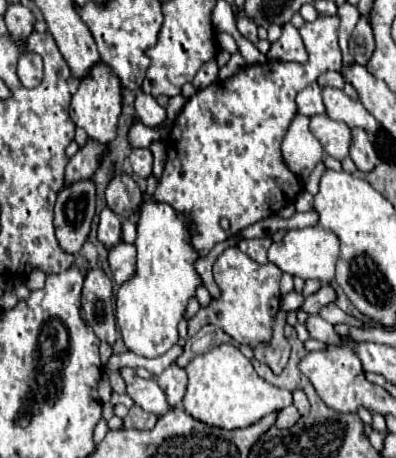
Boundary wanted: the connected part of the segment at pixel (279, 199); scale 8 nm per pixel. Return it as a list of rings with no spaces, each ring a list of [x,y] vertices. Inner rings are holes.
[[[318,14],[314,22],[306,22],[300,28],[304,46],[310,52],[310,58],[304,64],[266,60],[264,64],[246,66],[238,74],[210,84],[186,100],[182,112],[178,114],[166,136],[166,168],[154,196],[158,202],[170,204],[178,216],[186,216],[194,222],[190,244],[198,250],[198,256],[204,258],[214,248],[214,244],[224,242],[230,234],[236,234],[262,218],[278,214],[304,190],[302,180],[286,166],[280,144],[288,132],[290,122],[296,116],[296,94],[312,84],[322,72],[342,68],[338,26],[338,14]],[[220,218],[230,220],[230,230],[222,230]]]

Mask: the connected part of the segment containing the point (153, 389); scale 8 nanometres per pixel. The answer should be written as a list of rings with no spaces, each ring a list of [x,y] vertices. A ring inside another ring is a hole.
[[[122,368],[120,370],[126,386],[128,386],[128,394],[130,398],[144,410],[144,412],[152,412],[156,416],[162,416],[170,410],[170,404],[166,400],[166,394],[162,392],[162,388],[156,384],[154,378],[144,380],[138,378],[136,372],[132,368]]]

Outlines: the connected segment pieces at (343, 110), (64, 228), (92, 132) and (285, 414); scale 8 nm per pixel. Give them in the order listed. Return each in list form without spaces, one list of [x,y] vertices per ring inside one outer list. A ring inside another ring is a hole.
[[[324,88],[322,96],[324,96],[326,114],[332,120],[342,120],[350,128],[362,128],[368,134],[374,134],[378,130],[376,118],[362,106],[360,100],[352,100],[350,96],[346,96],[344,90]]]
[[[80,180],[58,192],[54,206],[54,228],[58,244],[68,254],[78,254],[88,238],[94,216],[96,186],[92,180]]]
[[[100,62],[92,68],[90,76],[86,76],[80,82],[80,88],[74,94],[72,104],[70,104],[70,118],[76,126],[84,128],[84,132],[88,134],[90,140],[96,140],[100,144],[108,144],[116,138],[116,126],[118,126],[120,110],[122,110],[120,82],[116,76],[112,76],[110,68],[104,62]]]
[[[294,406],[282,408],[278,412],[278,416],[276,416],[276,426],[278,428],[292,428],[298,422],[298,418],[300,418],[300,414],[298,414],[298,410]]]

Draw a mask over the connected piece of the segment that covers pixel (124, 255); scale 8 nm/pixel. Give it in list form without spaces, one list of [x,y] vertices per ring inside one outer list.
[[[120,242],[116,248],[108,252],[110,270],[114,276],[114,282],[122,286],[122,282],[128,282],[134,276],[136,270],[136,248],[132,244]]]

